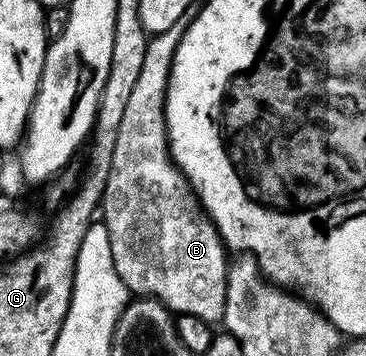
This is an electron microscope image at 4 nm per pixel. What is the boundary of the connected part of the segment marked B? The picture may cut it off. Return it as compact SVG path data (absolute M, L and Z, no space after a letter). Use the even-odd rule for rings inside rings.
M149 81L135 85L135 91L131 91L127 98L127 108L123 110L123 119L119 123L119 136L115 139L115 151L111 155L111 171L107 175L99 217L111 239L115 271L130 294L161 301L174 314L197 316L205 322L217 323L222 320L227 299L230 267L230 262L225 259L227 246L205 212L200 197L193 192L192 185L169 156L164 99L165 90L161 85L153 85L153 89L149 89Z

